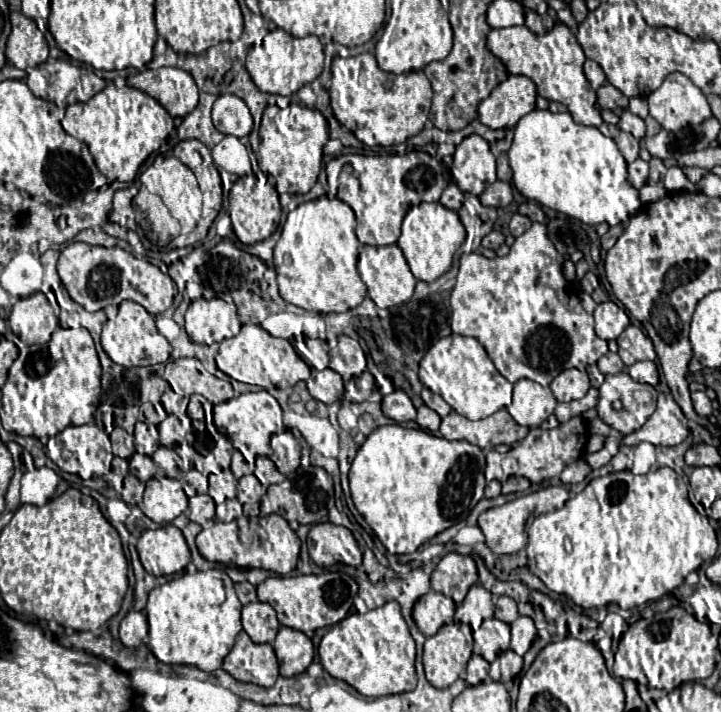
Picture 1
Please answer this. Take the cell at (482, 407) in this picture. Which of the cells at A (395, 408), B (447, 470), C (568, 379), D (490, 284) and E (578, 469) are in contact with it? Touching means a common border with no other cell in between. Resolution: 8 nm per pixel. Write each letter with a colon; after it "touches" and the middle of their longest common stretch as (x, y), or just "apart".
A: apart
B: apart
C: apart
D: touches (487, 355)
E: apart

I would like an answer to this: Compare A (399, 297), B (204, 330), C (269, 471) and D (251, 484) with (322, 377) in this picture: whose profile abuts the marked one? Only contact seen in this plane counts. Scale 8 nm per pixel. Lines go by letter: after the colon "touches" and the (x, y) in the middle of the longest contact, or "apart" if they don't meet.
A: apart
B: apart
C: apart
D: apart

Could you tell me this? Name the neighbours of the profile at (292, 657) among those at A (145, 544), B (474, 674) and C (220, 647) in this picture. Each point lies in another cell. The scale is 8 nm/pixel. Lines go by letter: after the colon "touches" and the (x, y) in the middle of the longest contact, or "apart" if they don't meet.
A: apart
B: apart
C: apart

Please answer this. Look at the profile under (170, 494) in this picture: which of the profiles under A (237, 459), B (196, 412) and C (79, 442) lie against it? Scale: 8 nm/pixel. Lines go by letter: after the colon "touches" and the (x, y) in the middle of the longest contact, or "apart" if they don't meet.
A: apart
B: apart
C: apart

